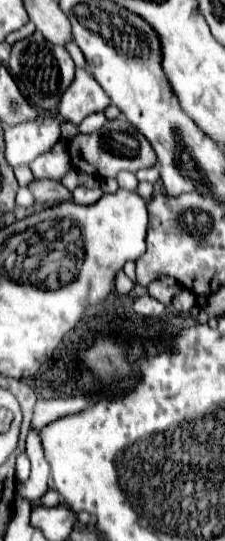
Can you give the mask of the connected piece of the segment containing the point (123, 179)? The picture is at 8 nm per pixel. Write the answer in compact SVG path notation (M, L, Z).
M128 171L118 173L118 175L116 175L116 181L118 181L118 187L120 187L120 189L128 189L128 191L134 191L136 185L138 185L134 173L128 173Z

